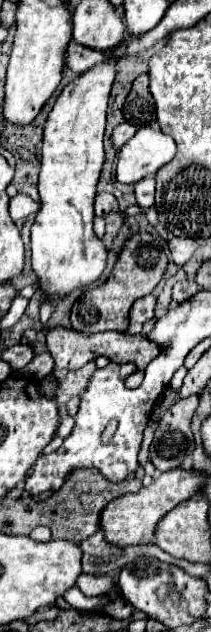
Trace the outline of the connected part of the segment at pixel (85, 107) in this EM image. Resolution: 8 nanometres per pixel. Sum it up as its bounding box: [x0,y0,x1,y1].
[30,61,114,299]

